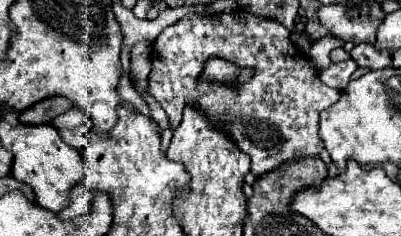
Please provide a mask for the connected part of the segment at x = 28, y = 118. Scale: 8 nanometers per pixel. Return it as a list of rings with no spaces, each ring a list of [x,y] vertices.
[[[64,97],[44,99],[42,103],[36,103],[34,107],[30,107],[28,111],[22,111],[18,121],[24,125],[44,125],[44,123],[50,123],[54,117],[66,113],[70,107],[72,107],[70,101]]]

